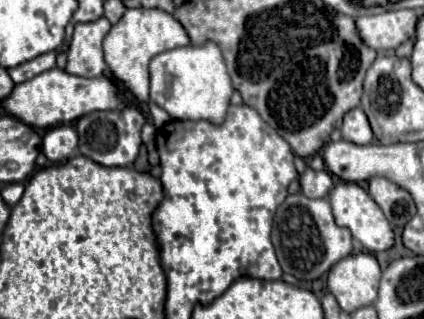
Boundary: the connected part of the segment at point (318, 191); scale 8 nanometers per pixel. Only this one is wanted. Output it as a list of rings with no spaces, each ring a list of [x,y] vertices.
[[[308,167],[300,177],[300,187],[302,187],[302,193],[310,199],[324,199],[330,195],[334,181],[328,171],[312,171]]]

